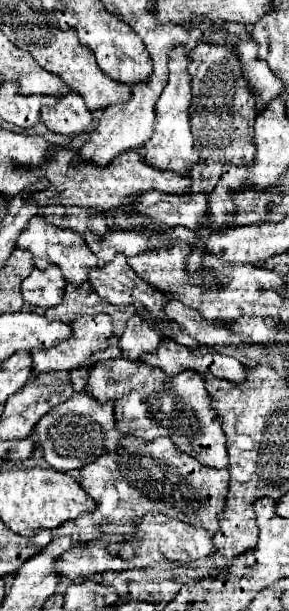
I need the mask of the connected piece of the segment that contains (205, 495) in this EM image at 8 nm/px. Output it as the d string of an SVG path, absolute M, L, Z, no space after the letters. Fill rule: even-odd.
M123 437L119 451L109 451L97 461L81 469L81 483L97 503L93 513L83 513L77 521L55 529L57 537L77 537L81 541L95 541L99 535L121 533L131 535L137 531L141 517L149 513L163 513L171 519L203 527L211 535L219 529L219 515L225 511L229 489L227 469L209 469L197 463L195 457L181 453L167 437L141 441L139 437ZM223 481L223 483L221 483ZM99 502L103 502L101 505Z

